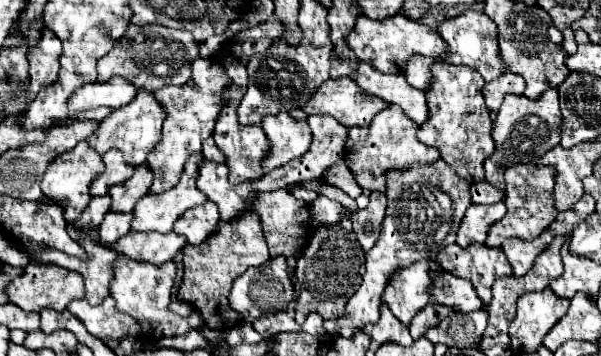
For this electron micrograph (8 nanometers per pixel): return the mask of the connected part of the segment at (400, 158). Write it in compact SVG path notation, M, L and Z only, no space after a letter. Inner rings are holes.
M388 105L384 111L380 111L368 129L350 129L348 141L346 141L346 163L350 171L356 177L356 183L368 191L384 191L384 173L390 171L390 167L412 167L418 163L434 163L438 159L438 151L434 147L428 147L416 139L416 129L412 119L406 119L402 115L400 107Z

